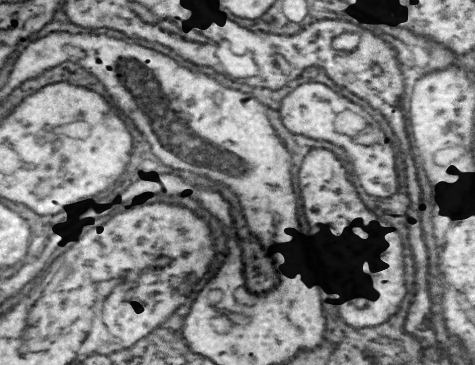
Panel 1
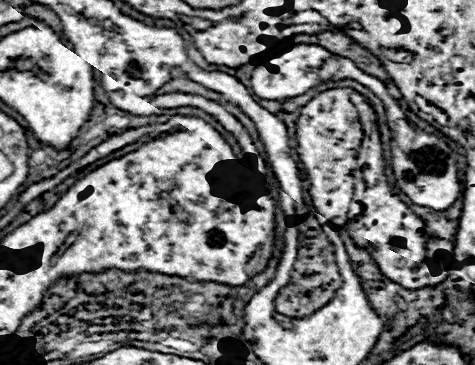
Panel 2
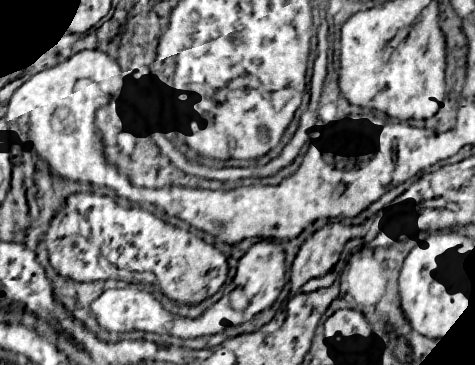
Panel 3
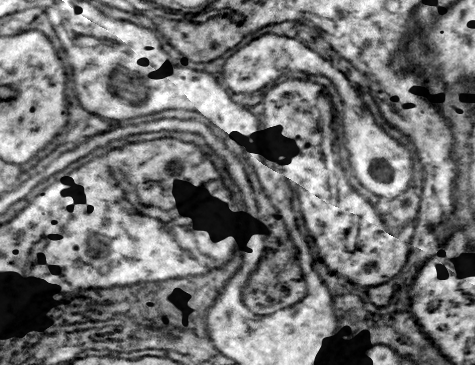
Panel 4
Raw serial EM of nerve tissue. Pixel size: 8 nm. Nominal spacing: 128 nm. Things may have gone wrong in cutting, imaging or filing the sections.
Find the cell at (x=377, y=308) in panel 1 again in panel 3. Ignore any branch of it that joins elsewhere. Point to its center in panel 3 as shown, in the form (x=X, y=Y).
(x=127, y=246)

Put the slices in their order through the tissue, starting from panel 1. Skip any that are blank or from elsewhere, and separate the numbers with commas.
1, 3, 4, 2

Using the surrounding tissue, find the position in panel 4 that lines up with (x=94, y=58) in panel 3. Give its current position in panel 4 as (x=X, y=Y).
(x=200, y=338)

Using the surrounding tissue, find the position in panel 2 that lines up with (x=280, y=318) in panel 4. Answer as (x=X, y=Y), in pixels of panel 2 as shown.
(x=300, y=321)

